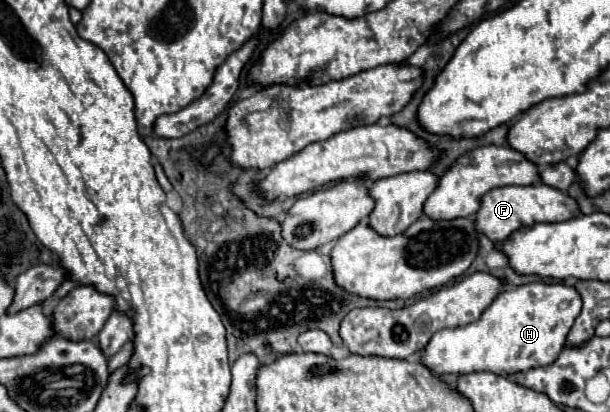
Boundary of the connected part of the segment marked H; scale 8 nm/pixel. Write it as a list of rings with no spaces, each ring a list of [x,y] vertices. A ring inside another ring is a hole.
[[[527,283],[507,287],[499,293],[493,305],[479,321],[437,331],[425,347],[423,363],[433,373],[465,375],[475,371],[489,371],[501,377],[521,373],[533,367],[549,365],[563,349],[567,333],[581,311],[581,297],[575,287],[565,283]]]

